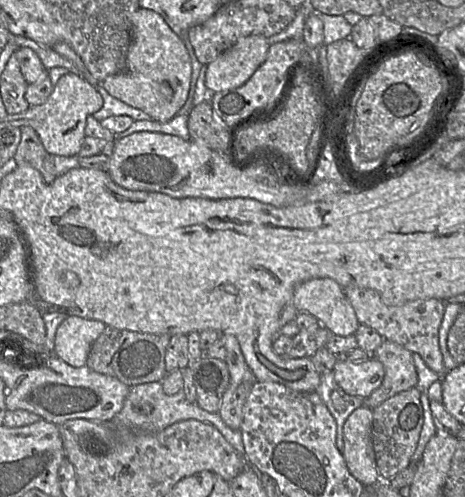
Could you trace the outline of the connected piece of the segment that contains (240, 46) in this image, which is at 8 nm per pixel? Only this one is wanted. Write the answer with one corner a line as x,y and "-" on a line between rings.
249,35
239,38
205,66
205,85
211,92
219,92
243,85
264,62
270,44
266,37

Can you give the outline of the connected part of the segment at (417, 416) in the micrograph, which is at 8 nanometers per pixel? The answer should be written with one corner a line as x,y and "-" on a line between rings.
415,386
395,394
372,409
371,439
379,480
386,481
393,478
411,462
424,422
420,395
421,392

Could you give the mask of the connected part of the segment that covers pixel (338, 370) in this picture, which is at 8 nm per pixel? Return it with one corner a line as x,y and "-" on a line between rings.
369,356
361,361
338,360
333,368
337,385
348,395
368,398
384,378
383,364

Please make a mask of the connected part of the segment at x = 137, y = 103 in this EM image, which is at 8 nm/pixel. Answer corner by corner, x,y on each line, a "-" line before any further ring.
139,8
131,16
132,40
125,70
106,77
100,84
114,98
140,109
158,122
168,122
187,101
192,63
183,40
157,12

